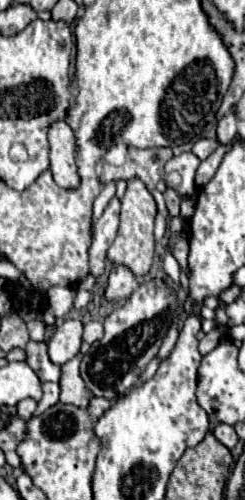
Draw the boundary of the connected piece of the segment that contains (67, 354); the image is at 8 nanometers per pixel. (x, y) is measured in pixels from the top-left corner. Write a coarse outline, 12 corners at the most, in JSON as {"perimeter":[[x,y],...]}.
{"perimeter":[[65,320],[47,342],[51,362],[69,362],[81,348],[83,326]]}

